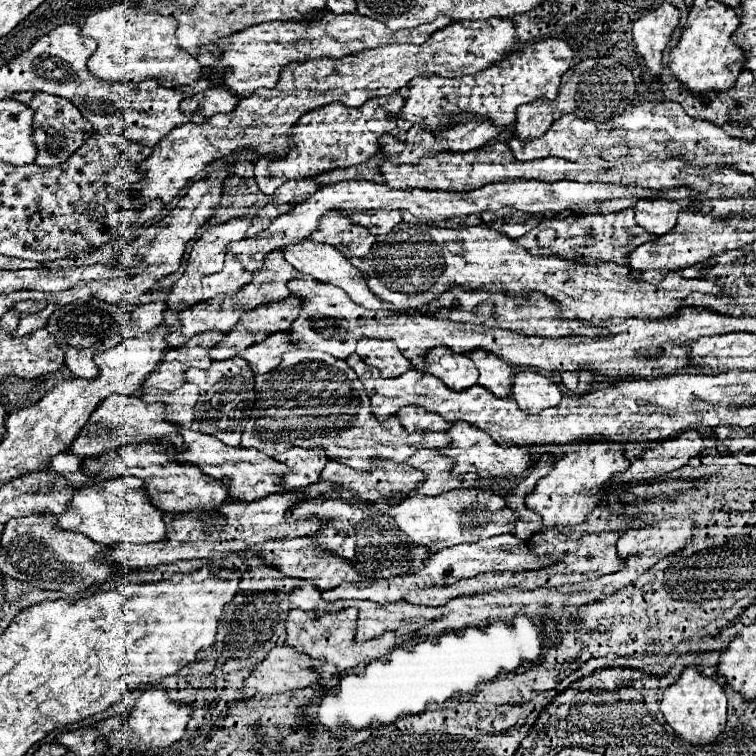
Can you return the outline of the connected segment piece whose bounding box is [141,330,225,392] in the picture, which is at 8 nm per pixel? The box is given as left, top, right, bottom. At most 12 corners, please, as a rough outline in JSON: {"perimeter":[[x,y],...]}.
{"perimeter":[[206,331],[167,350],[143,388],[175,390],[187,368],[209,368],[225,332]]}

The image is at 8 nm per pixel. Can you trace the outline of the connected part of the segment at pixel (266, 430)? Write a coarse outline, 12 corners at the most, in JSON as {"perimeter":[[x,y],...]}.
{"perimeter":[[345,360],[255,376],[243,448],[345,446],[343,463],[402,463],[444,432],[383,422]]}

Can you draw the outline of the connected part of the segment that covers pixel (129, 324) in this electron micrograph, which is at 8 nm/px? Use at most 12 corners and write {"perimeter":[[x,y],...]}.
{"perimeter":[[149,302],[129,312],[119,336],[133,338],[163,322],[165,302]]}

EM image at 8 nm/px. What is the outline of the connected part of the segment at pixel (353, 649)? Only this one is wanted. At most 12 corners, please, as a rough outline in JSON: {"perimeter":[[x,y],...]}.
{"perimeter":[[355,608],[315,616],[291,610],[287,646],[323,660],[321,676],[339,676],[379,660],[400,637],[353,642]]}

